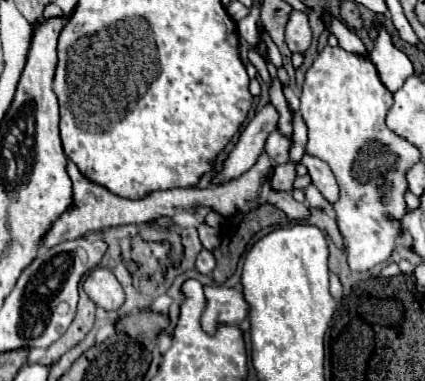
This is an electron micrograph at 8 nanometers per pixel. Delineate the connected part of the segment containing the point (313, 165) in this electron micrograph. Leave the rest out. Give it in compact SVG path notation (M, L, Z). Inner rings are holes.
M303 153L301 163L307 167L309 177L311 177L313 185L319 189L319 193L321 193L329 203L335 203L335 201L339 199L339 187L337 187L335 175L333 175L333 171L327 167L327 163L323 163L321 159L317 159L317 157L309 155L309 153Z

